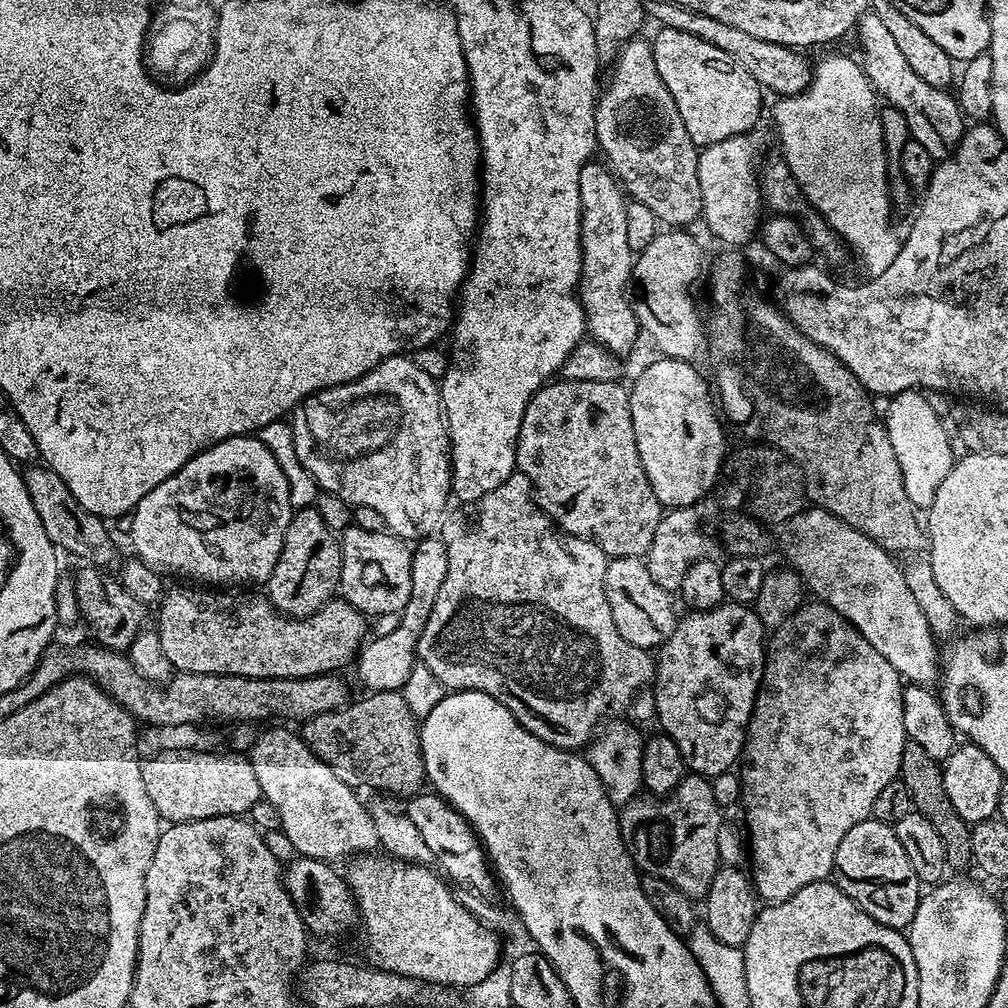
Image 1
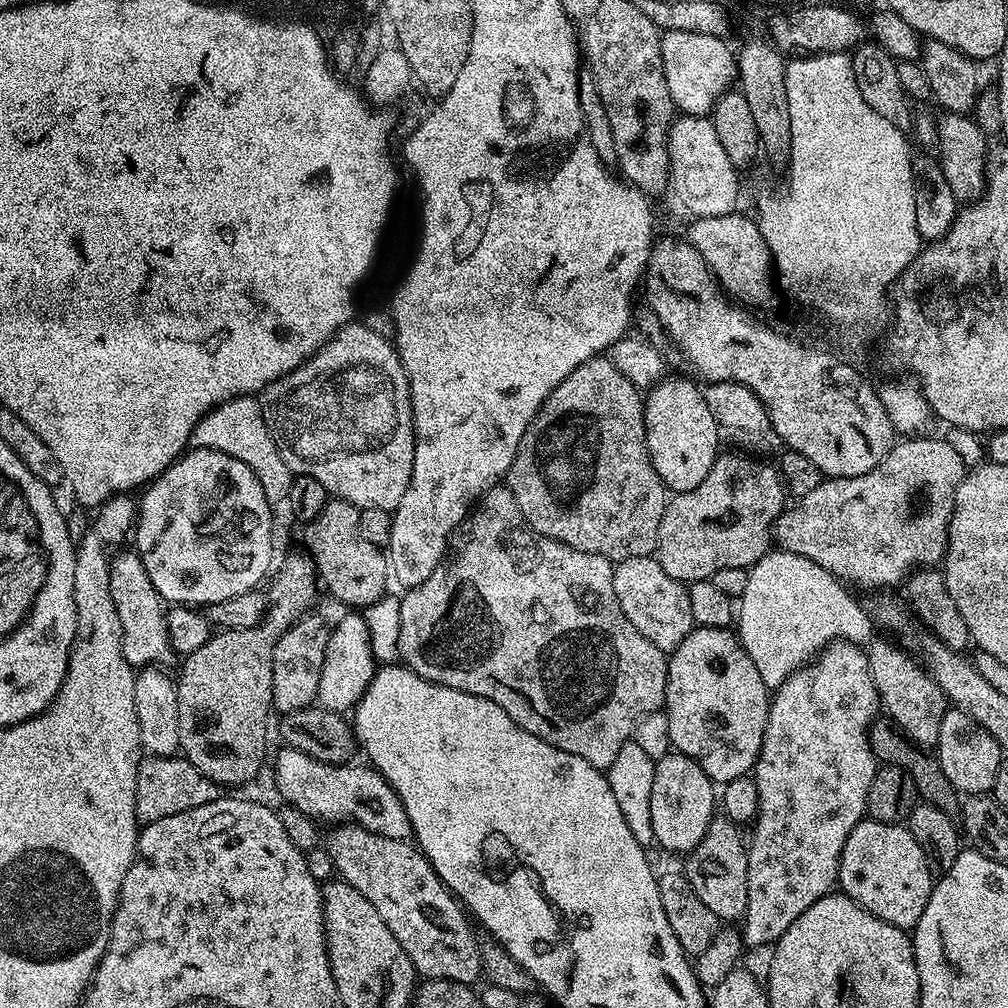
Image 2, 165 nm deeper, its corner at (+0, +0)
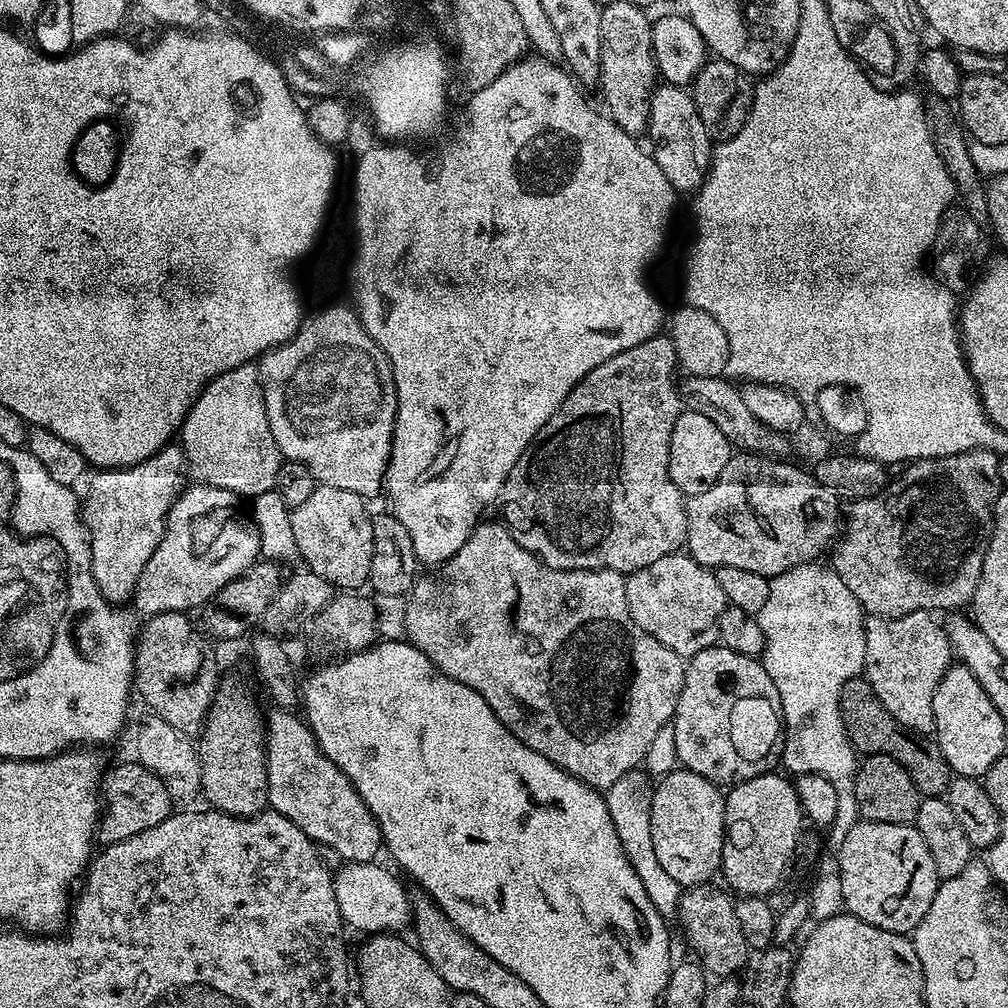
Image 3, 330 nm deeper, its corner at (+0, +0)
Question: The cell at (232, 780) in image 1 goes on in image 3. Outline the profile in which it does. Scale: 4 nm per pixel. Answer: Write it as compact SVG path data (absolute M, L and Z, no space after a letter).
M139 762L120 764L117 768L109 767L102 777L102 811L96 829L95 839L101 845L117 844L142 830L158 826L174 811L172 795L162 781L149 768Z

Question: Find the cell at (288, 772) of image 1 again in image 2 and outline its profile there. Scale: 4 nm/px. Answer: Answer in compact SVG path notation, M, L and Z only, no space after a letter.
M336 826L329 832L332 833L326 849L339 879L354 886L378 910L417 973L429 980L475 985L475 980L482 976L482 948L479 943L476 945L473 925L460 901L441 882L419 847L408 840L386 838L355 826Z

